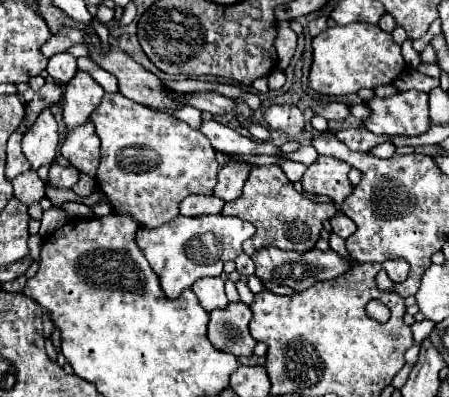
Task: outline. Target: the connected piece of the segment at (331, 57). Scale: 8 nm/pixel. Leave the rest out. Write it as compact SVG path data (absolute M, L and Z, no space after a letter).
M353 22L347 26L333 26L313 38L313 64L309 72L309 86L317 94L345 96L355 94L361 88L377 88L391 84L407 70L401 54L401 46L383 32L377 24Z

